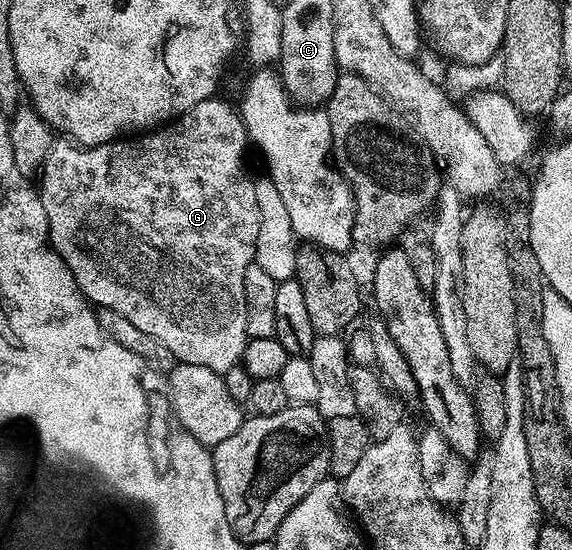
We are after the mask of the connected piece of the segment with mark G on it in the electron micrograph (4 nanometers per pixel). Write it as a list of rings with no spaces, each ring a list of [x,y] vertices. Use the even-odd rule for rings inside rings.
[[[221,97],[207,101],[199,101],[195,109],[178,117],[148,133],[136,137],[122,137],[111,143],[98,147],[82,147],[80,143],[68,138],[54,138],[51,149],[45,158],[45,164],[40,169],[39,190],[43,201],[43,210],[47,212],[49,226],[49,243],[63,257],[67,269],[75,277],[79,289],[85,294],[90,304],[97,307],[115,309],[122,317],[127,317],[131,325],[143,329],[155,341],[163,341],[167,349],[183,363],[203,365],[212,371],[225,372],[227,369],[241,363],[241,355],[245,344],[249,342],[247,333],[247,292],[243,290],[243,273],[247,273],[247,265],[255,262],[253,246],[259,241],[259,197],[256,182],[245,172],[245,147],[247,136],[241,120],[240,110],[229,103],[224,103]]]

